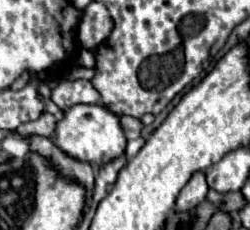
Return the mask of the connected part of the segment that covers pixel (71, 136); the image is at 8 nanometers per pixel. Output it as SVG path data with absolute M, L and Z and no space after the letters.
M85 103L73 105L69 113L65 113L65 117L57 123L55 139L57 145L69 155L81 161L97 161L99 165L119 157L127 145L127 137L121 127L121 115L113 113L107 105L99 107L99 105L85 105Z

